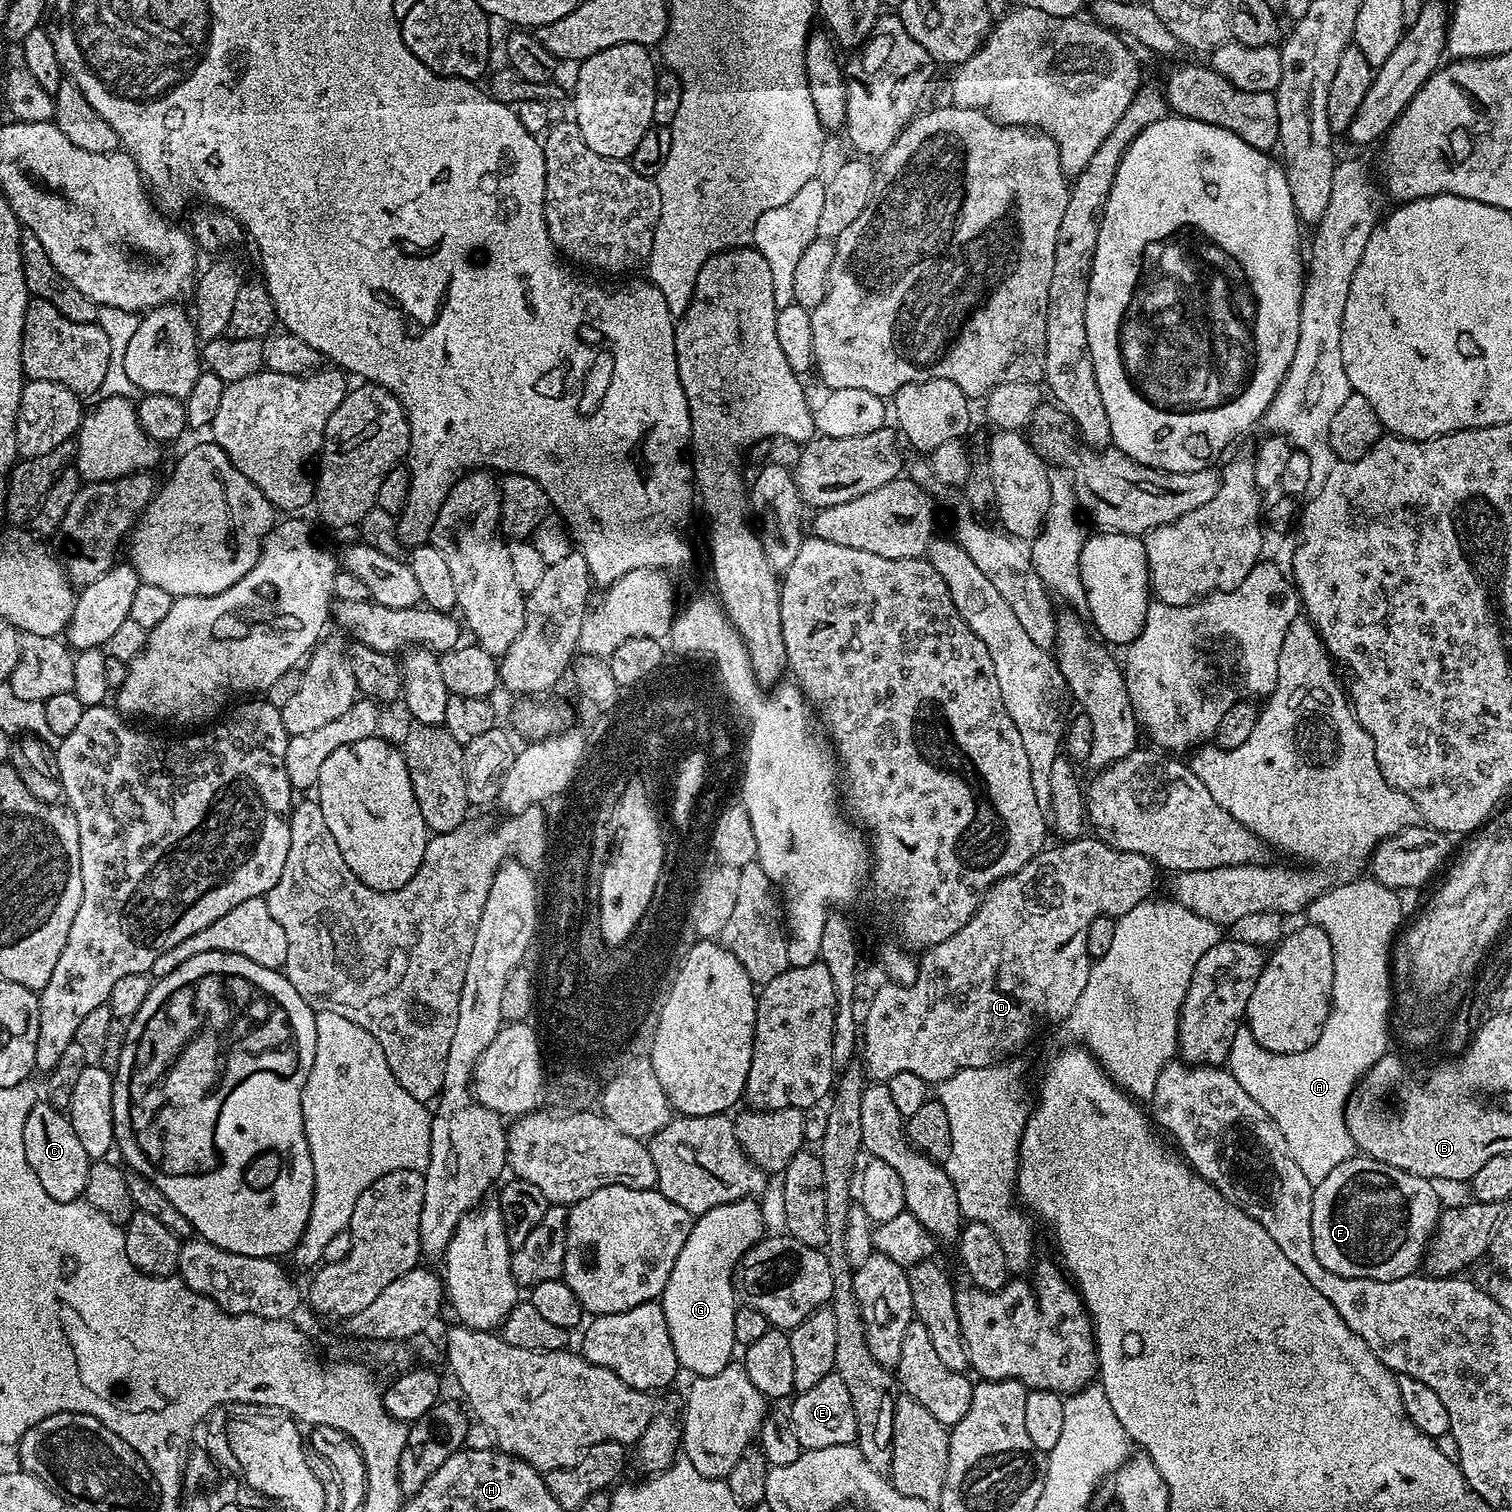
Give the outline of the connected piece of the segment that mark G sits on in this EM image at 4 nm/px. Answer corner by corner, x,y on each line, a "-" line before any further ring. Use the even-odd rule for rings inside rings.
755,1199
735,1200
722,1206
714,1206
706,1214
695,1217
690,1238
682,1246
682,1254
670,1270
670,1278
664,1287
662,1303
666,1314
666,1326
670,1330
670,1342
674,1342
674,1354
681,1369
692,1372
693,1377
718,1374
727,1364
733,1363
732,1351
738,1348
734,1338
734,1314
738,1307
738,1292
734,1287
734,1273
744,1255
765,1235
764,1216

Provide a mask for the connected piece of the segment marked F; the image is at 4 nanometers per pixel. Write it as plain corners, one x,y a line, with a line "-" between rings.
1353,1154
1312,1190
1310,1230
1318,1262
1342,1278
1390,1282
1413,1275
1440,1222
1442,1203
1436,1188
1431,1180

